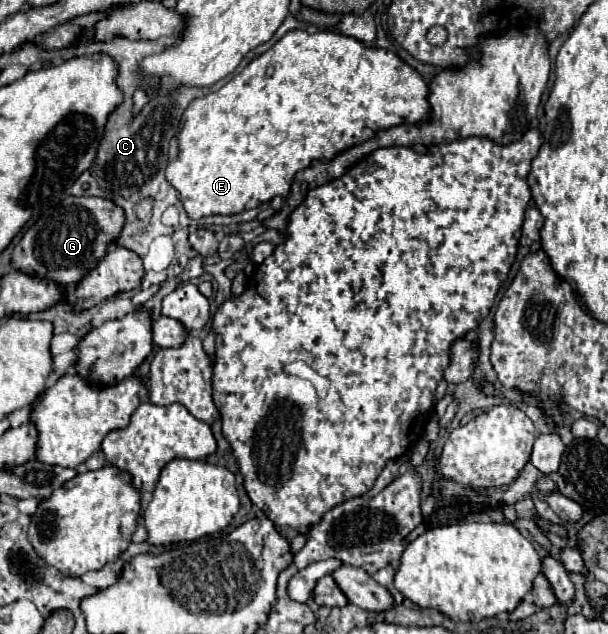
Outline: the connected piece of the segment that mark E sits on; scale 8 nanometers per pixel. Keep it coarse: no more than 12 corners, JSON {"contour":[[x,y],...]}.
{"contour":[[286,33],[182,115],[188,217],[430,119],[388,49]]}

